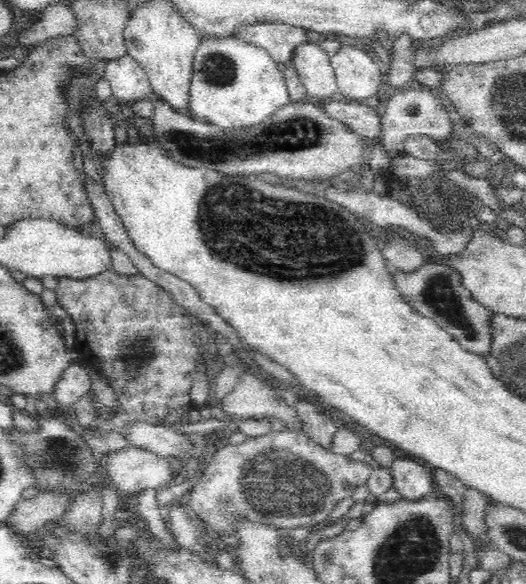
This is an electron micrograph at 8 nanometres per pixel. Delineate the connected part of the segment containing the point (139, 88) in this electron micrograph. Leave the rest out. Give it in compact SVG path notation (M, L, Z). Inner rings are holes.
M129 54L109 60L104 79L110 82L112 96L124 103L154 97L154 88L143 67Z

